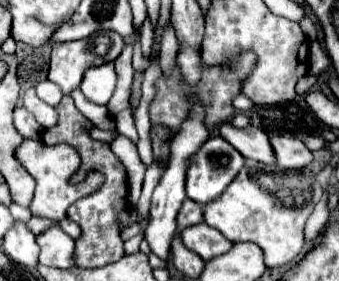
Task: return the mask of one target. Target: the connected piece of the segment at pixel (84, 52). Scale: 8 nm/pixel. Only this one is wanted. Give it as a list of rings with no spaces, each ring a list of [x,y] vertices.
[[[104,31],[104,33],[92,33],[92,37],[80,39],[80,41],[68,41],[60,45],[52,45],[52,61],[50,61],[50,71],[48,79],[54,81],[64,95],[70,95],[72,89],[76,89],[82,81],[82,75],[86,69],[92,65],[104,65],[114,61],[124,49],[124,39],[116,31]]]

